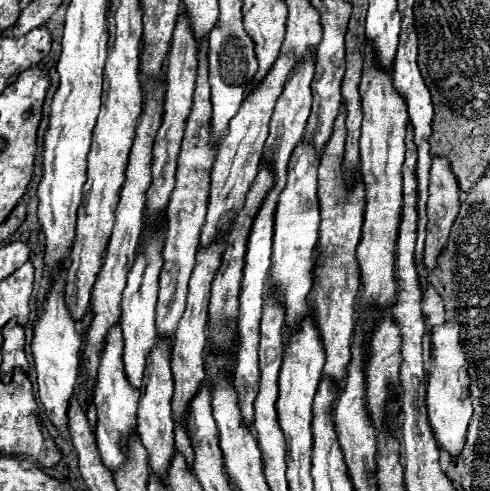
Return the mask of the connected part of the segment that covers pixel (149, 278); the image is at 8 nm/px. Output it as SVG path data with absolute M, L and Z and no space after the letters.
M163 232L157 236L157 240L151 240L139 254L137 260L127 276L127 286L123 290L123 302L121 302L121 320L119 326L123 330L123 364L127 380L133 388L141 388L143 384L143 370L147 364L147 356L157 344L157 334L153 328L153 316L155 316L155 302L157 302L157 276L161 270L161 244L163 244Z

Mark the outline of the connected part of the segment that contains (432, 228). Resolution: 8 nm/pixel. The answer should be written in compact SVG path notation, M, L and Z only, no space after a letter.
M435 156L431 164L429 200L427 200L427 240L425 240L425 266L435 268L435 260L447 242L449 228L459 212L459 184L451 172L445 156Z

